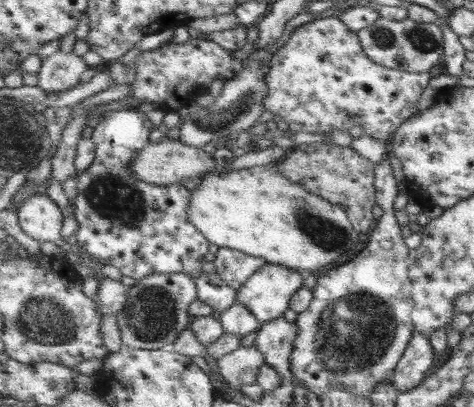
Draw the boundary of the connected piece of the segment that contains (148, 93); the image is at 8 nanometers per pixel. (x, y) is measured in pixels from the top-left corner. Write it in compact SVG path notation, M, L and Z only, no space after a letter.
M206 38L189 39L182 45L165 43L155 50L139 53L134 61L137 63L137 74L129 84L132 93L123 99L135 99L136 103L125 108L137 108L141 103L150 103L165 113L177 112L181 107L194 107L197 97L207 93L215 77L223 77L223 83L228 82L250 64L249 59L234 59L233 52Z

